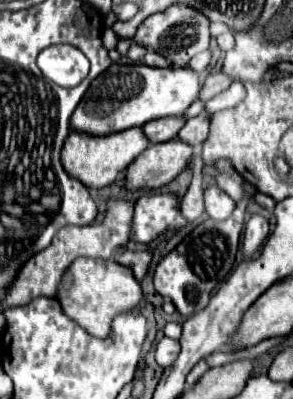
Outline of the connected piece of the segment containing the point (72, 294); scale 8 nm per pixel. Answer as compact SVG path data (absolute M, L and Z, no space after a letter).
M81 257L73 261L69 271L65 271L65 279L61 279L61 287L57 291L57 301L61 303L61 309L67 313L67 317L87 329L87 333L95 337L107 337L113 317L139 305L141 285L127 267L115 263L113 259L103 261Z

